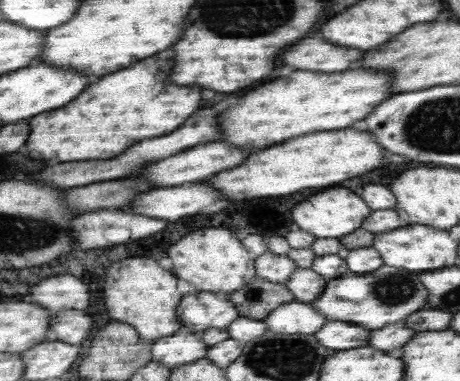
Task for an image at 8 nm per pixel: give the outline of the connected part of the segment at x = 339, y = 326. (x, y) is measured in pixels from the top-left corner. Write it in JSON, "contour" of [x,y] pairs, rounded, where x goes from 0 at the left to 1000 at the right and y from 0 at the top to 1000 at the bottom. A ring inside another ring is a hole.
{"contour":[[[711,843],[693,874],[685,874],[685,890],[702,900],[707,911],[720,911],[728,921],[741,916],[772,916],[776,906],[793,906],[802,885],[802,869],[763,848],[737,848],[737,843]],[[780,885],[780,895],[776,895]]]}

